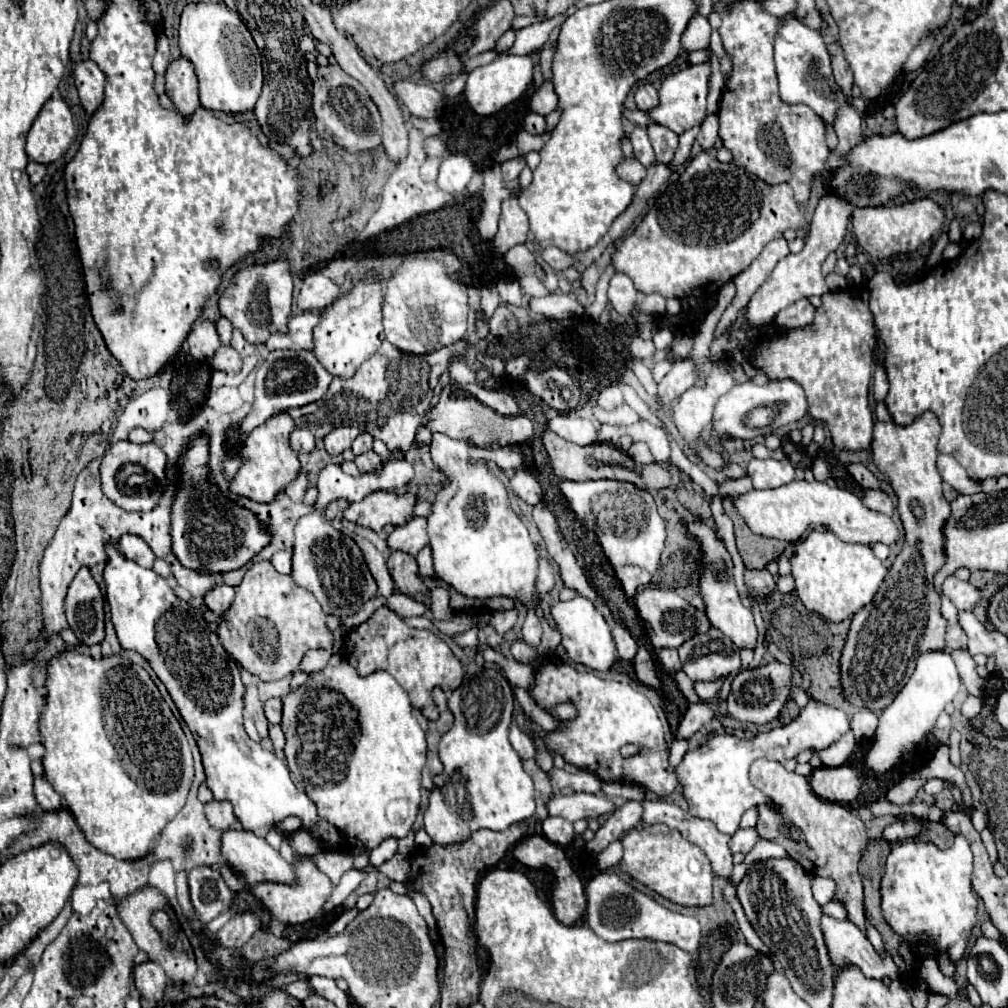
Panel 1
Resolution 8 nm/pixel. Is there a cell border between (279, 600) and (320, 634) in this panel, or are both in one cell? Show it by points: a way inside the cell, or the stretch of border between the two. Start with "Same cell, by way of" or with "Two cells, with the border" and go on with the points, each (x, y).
Same cell, by way of (292, 622)

